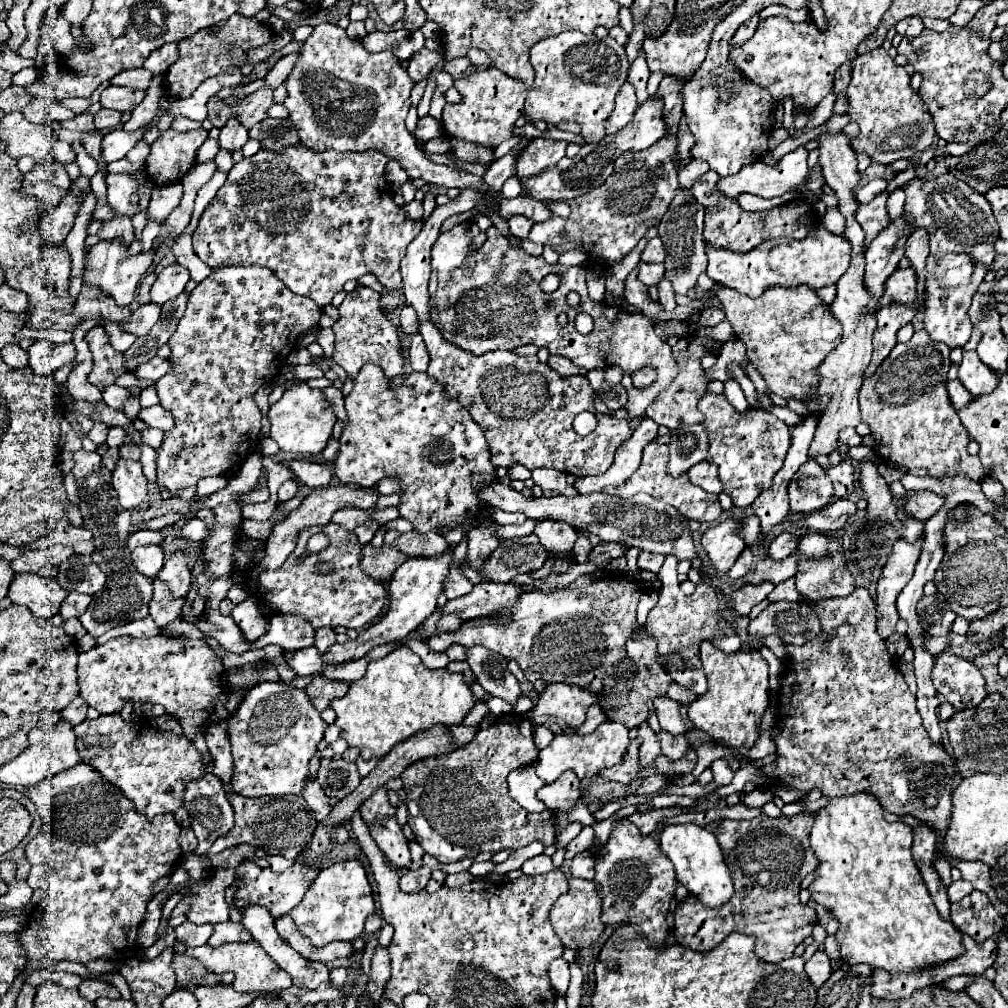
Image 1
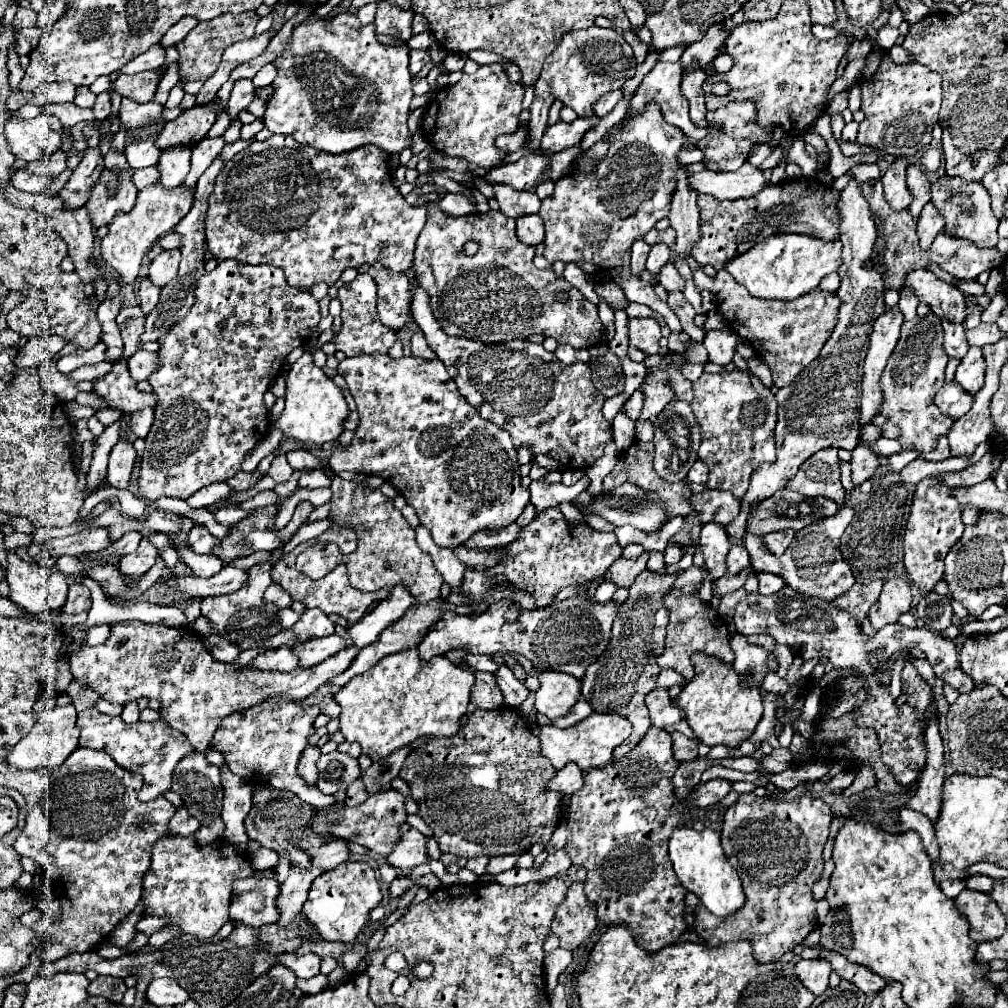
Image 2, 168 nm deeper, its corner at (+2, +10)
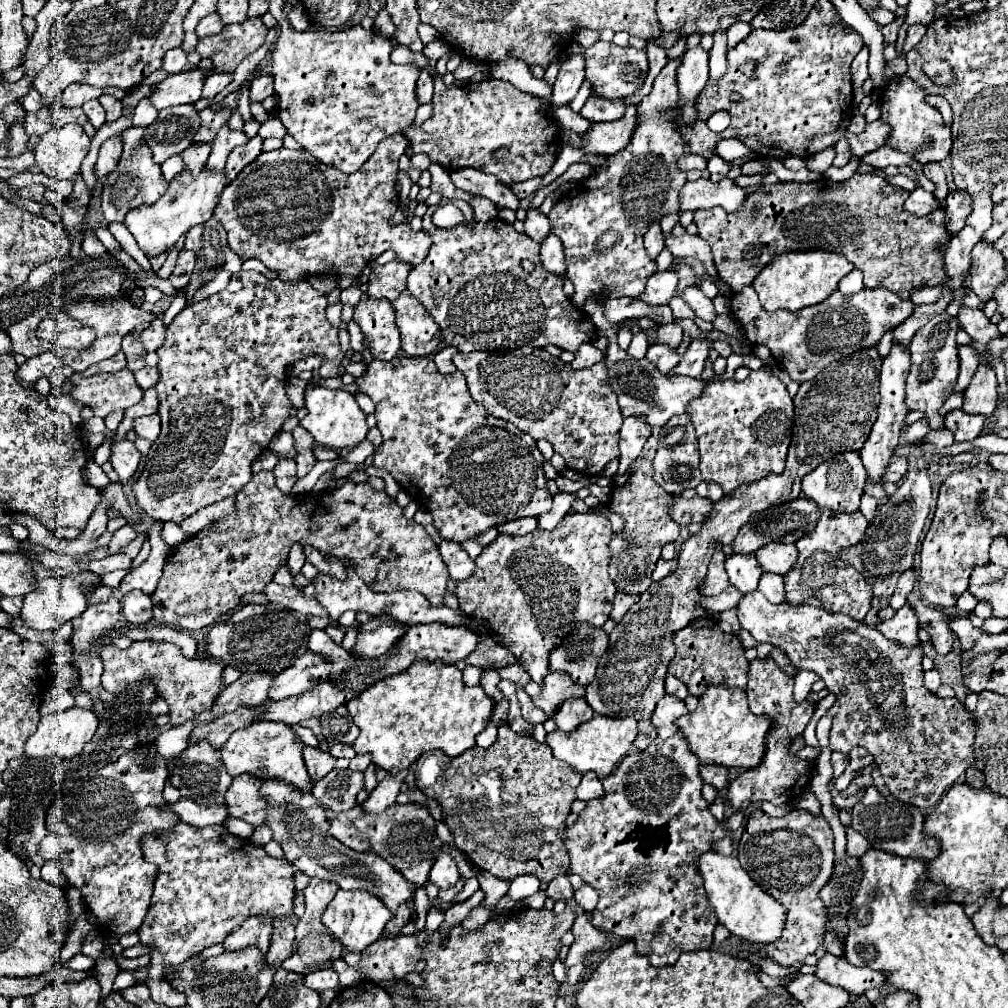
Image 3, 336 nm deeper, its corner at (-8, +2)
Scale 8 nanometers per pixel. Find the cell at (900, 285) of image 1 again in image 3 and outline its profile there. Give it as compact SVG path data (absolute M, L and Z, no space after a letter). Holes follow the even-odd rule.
M961 307L959 315L957 315L957 321L961 325L963 331L969 333L969 337L973 339L973 349L981 355L979 361L987 367L991 367L991 361L987 359L987 343L991 339L999 339L1003 337L1003 333L999 333L997 325L993 325L981 309L969 309L969 307Z

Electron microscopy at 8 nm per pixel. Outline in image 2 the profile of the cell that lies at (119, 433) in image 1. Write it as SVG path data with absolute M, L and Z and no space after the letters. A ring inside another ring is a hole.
M105 409L105 411L97 411L97 413L95 413L95 417L97 417L105 427L117 423L117 421L121 419L121 415L123 415L123 413L117 411L117 409Z

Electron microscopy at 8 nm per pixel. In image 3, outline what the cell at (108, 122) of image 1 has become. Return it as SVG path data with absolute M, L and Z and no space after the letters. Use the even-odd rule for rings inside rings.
M101 95L101 97L99 97L99 103L101 103L103 109L107 111L107 121L115 121L115 119L121 117L121 111L123 111L121 101L115 99L113 95Z

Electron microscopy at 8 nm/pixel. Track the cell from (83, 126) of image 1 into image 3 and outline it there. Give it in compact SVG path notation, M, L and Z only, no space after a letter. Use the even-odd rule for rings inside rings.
M55 105L51 109L51 119L53 119L53 127L61 127L61 125L67 125L67 123L79 123L79 125L83 125L87 121L87 115L83 113L81 107Z

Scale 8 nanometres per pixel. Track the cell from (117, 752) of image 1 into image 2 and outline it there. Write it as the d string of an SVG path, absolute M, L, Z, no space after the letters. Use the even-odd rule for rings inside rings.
M89 707L77 715L77 727L81 731L81 737L79 737L81 747L103 749L115 759L119 767L131 773L139 773L143 777L143 787L139 791L141 801L153 801L165 795L171 789L173 771L177 763L195 751L185 739L185 735L169 727L165 721L153 721L153 723L137 721L129 725L121 717L111 717Z

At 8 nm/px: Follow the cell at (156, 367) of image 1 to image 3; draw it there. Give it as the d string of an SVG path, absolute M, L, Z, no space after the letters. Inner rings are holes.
M143 367L139 371L133 373L135 375L135 381L141 389L149 389L149 387L155 387L155 383L159 381L159 371L157 367Z

